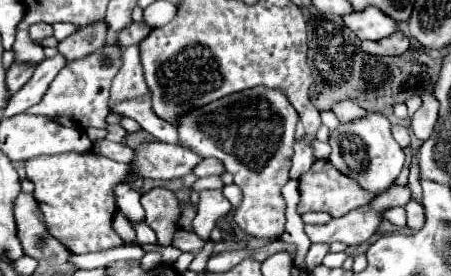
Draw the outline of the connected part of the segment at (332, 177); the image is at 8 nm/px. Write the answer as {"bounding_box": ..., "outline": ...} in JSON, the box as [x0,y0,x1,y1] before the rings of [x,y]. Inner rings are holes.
{"bounding_box":[297,159,375,217],"outline":[[[327,159],[315,161],[311,165],[311,169],[299,177],[299,193],[301,193],[301,199],[299,199],[299,205],[297,205],[299,215],[303,215],[307,211],[325,211],[331,217],[343,217],[351,209],[367,205],[367,201],[375,199],[375,193],[361,189],[355,179],[339,173]]]}

